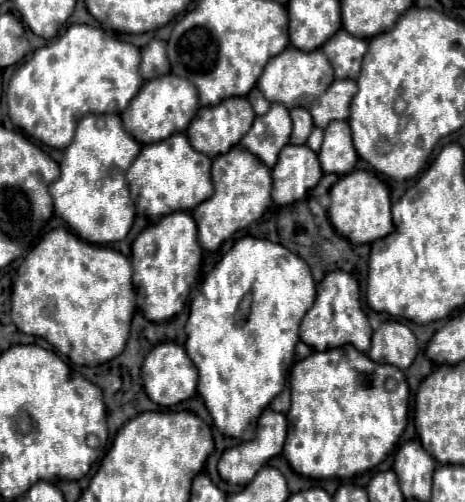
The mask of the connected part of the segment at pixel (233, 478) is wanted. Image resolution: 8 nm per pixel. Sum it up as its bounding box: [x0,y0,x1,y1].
[219,410,287,486]

